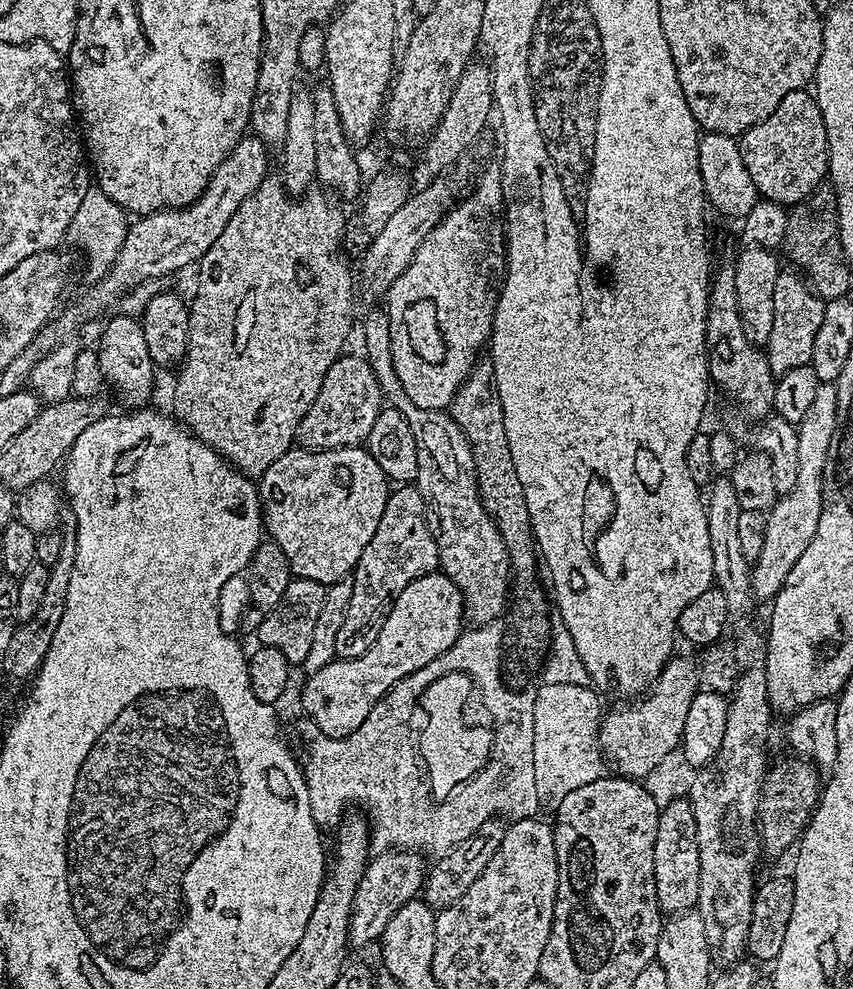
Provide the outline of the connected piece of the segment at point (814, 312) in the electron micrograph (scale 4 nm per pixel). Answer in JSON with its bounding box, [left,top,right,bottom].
[766,270,825,377]

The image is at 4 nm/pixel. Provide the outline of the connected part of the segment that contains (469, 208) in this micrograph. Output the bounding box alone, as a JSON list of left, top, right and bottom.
[386,166,506,410]

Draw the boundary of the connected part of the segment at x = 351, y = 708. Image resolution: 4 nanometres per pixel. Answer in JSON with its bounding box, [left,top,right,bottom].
[300,570,464,738]

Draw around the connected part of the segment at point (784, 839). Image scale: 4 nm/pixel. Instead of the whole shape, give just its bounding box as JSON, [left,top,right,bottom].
[760,754,822,857]

